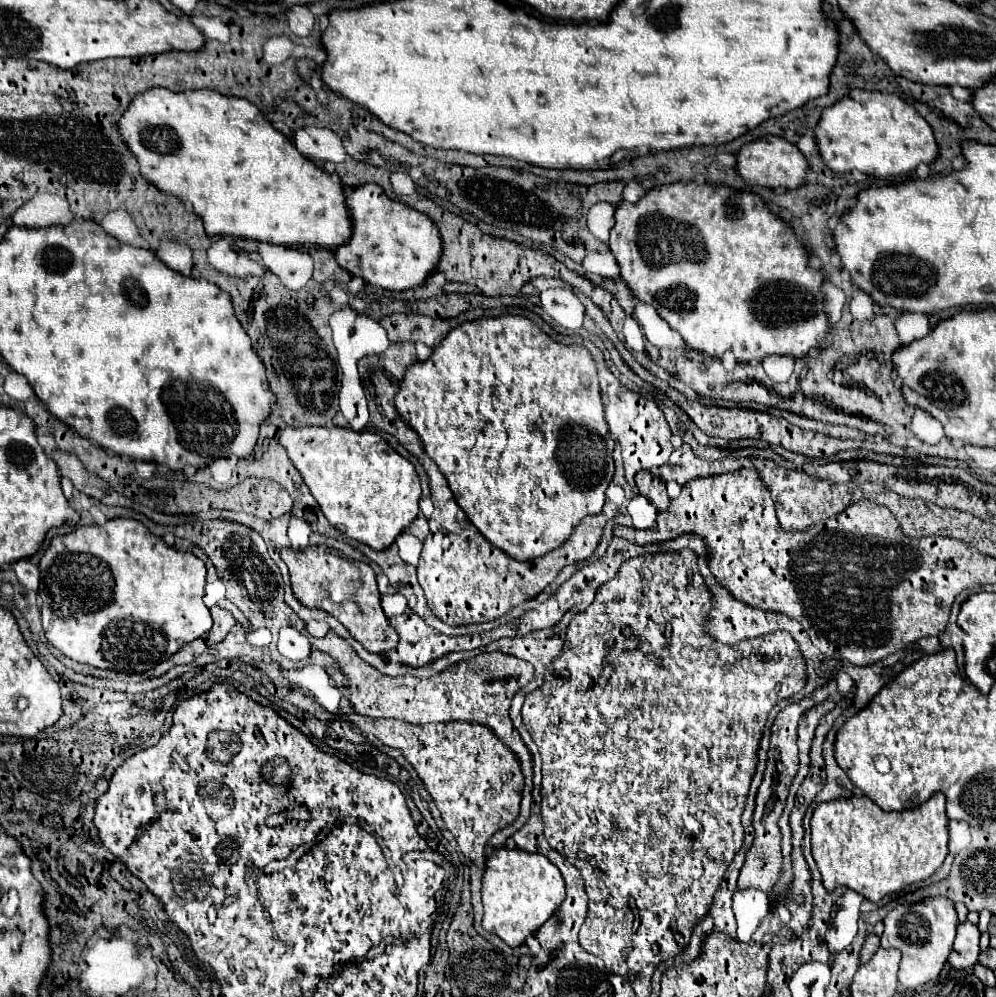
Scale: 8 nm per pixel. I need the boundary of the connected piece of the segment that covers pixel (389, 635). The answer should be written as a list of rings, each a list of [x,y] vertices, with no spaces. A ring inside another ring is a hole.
[[[308,546],[306,550],[282,548],[280,558],[288,566],[292,592],[298,602],[302,602],[306,608],[318,608],[338,618],[368,652],[386,652],[386,650],[396,648],[398,634],[388,624],[388,618],[384,616],[384,610],[380,606],[380,592],[376,586],[376,576],[368,564],[348,562],[332,552],[322,550],[322,546]],[[344,568],[358,568],[358,580],[350,572],[346,572],[344,576]]]

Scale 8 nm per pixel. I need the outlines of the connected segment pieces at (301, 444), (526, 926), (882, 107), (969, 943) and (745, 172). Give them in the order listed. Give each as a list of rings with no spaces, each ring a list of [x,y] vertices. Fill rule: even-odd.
[[[306,426],[306,428],[286,428],[280,436],[280,444],[286,448],[296,470],[302,474],[312,496],[318,500],[328,522],[372,550],[386,550],[400,532],[418,516],[418,500],[422,496],[420,478],[406,458],[402,458],[380,434],[372,430],[354,432],[350,428],[338,426]]]
[[[498,848],[490,854],[482,876],[482,928],[486,932],[494,932],[508,946],[516,948],[560,908],[564,898],[564,878],[546,856],[530,854],[518,848]]]
[[[852,90],[840,102],[824,108],[816,138],[824,164],[836,172],[864,172],[876,178],[910,174],[918,164],[932,164],[938,158],[938,144],[930,124],[896,94]]]
[[[970,922],[958,924],[948,964],[954,966],[956,970],[964,970],[964,968],[974,966],[978,960],[978,952],[980,952],[978,940],[980,940],[980,932],[974,924],[970,924]]]
[[[780,136],[758,138],[754,142],[744,144],[736,156],[738,156],[736,170],[748,184],[766,186],[766,188],[774,188],[774,190],[794,190],[806,182],[808,160],[798,150],[798,146],[788,142],[786,138],[780,138]]]

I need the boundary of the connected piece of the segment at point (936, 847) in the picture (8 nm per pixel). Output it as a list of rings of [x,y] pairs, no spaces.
[[[942,792],[932,794],[920,808],[884,812],[868,796],[850,796],[816,806],[812,830],[812,856],[822,874],[826,890],[844,886],[856,890],[870,902],[890,892],[932,876],[948,854],[948,818]]]

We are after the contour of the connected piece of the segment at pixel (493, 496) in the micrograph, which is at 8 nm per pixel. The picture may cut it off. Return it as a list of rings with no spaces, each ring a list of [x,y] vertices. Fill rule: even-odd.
[[[500,316],[500,318],[480,318],[464,322],[450,330],[450,334],[434,348],[434,354],[426,362],[412,364],[404,380],[400,384],[400,392],[396,394],[396,408],[402,418],[418,432],[424,442],[426,454],[438,464],[440,472],[446,476],[450,490],[458,506],[466,512],[472,524],[500,550],[510,554],[516,560],[532,560],[544,556],[550,550],[562,546],[562,542],[572,534],[572,530],[580,524],[582,518],[598,514],[606,502],[606,488],[614,476],[614,440],[610,438],[608,424],[604,418],[604,406],[600,402],[600,384],[594,360],[584,346],[558,344],[550,336],[546,336],[534,322],[524,316]]]

